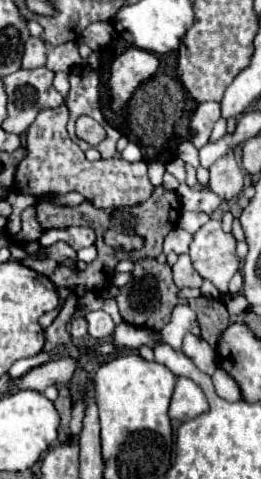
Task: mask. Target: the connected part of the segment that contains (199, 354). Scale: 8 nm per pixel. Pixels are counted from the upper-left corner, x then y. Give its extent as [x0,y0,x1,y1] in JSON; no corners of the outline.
[182,334,216,376]

